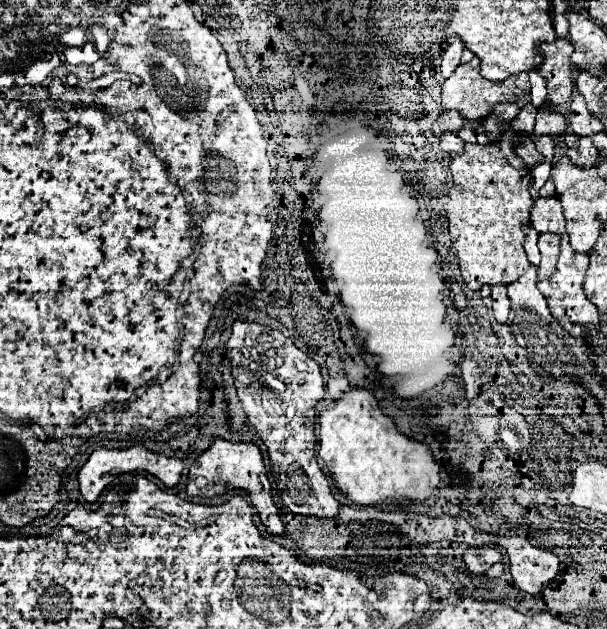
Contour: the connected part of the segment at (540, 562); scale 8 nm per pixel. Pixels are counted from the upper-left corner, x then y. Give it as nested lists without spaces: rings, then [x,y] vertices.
[[[494,537],[490,543],[504,547],[514,583],[530,595],[542,591],[558,575],[558,557],[550,551],[530,545],[524,537]]]

